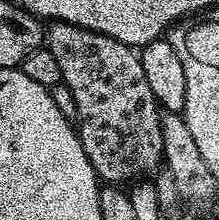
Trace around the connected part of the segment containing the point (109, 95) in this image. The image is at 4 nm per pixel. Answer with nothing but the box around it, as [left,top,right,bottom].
[45,21,163,185]

